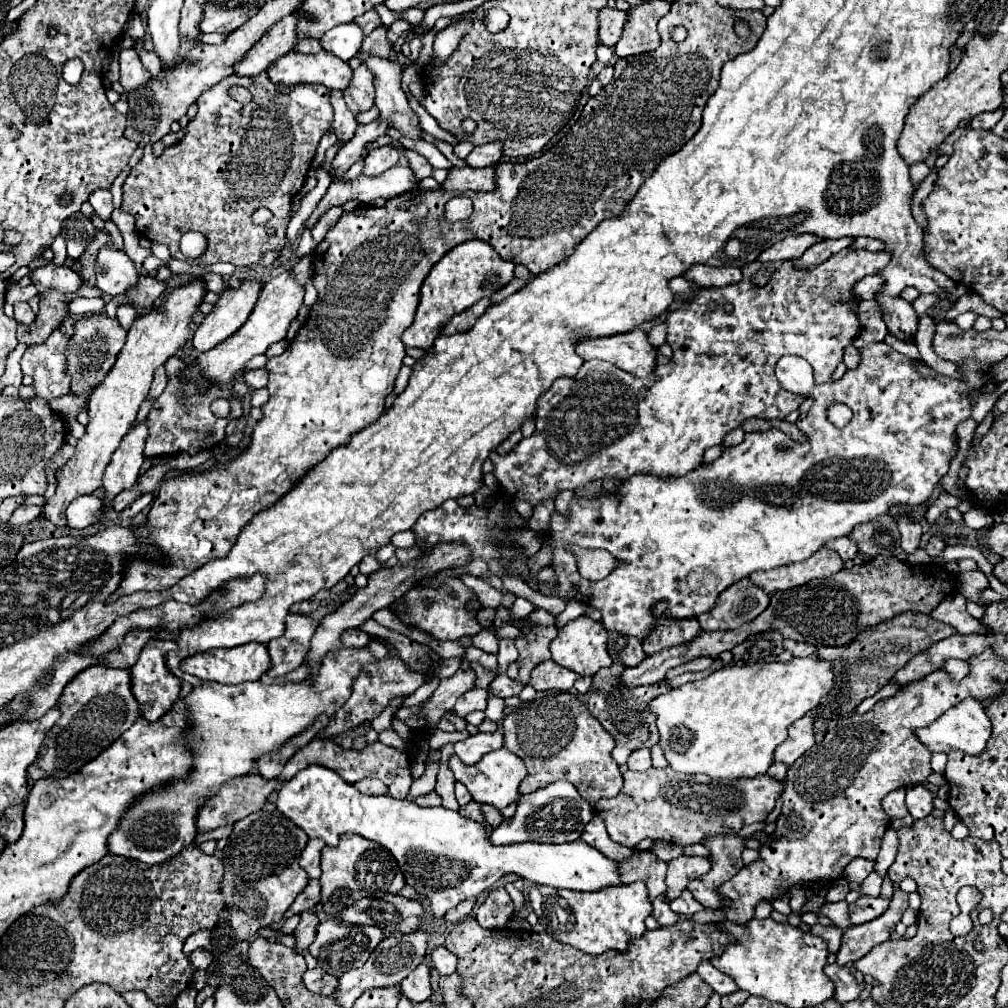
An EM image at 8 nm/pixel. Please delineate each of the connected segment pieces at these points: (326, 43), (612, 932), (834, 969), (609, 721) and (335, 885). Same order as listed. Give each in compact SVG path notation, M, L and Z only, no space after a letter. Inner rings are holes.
M345 23L333 27L331 31L325 31L325 35L321 37L321 47L343 61L349 61L361 49L363 37L365 35L361 27L357 27L357 23Z
M643 881L605 887L593 893L533 885L529 889L529 905L539 917L539 923L553 939L589 955L601 955L609 949L625 953L627 943L645 933L645 919L651 915L651 901Z
M827 965L825 975L835 983L835 999L839 1003L847 1003L859 997L859 993L865 989L865 983L859 983L849 967L841 965Z
M613 663L609 669L601 669L595 677L593 677L593 685L585 695L579 695L581 703L585 703L585 707L591 711L591 715L595 719L599 719L599 723L613 735L615 739L615 749L613 749L613 759L623 765L627 763L627 757L641 747L653 747L655 743L659 743L659 731L657 731L657 717L649 711L649 703L661 695L667 693L671 687L663 681L653 683L653 685L641 685L641 687L625 687L621 683L621 671L625 671L623 663Z
M345 833L337 847L323 847L321 851L321 909L325 915L339 915L341 909L353 905L363 897L383 897L387 893L397 893L405 887L405 879L397 867L397 861L385 847L373 843L361 835Z

